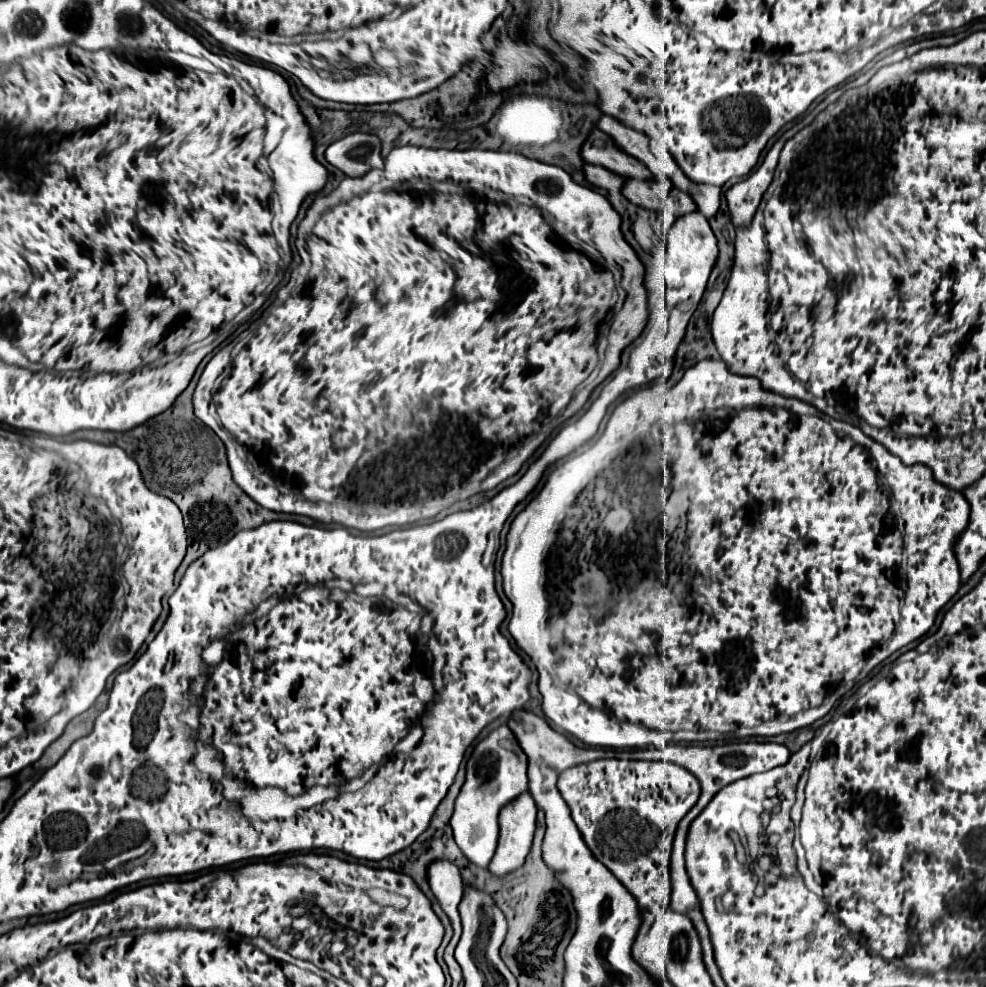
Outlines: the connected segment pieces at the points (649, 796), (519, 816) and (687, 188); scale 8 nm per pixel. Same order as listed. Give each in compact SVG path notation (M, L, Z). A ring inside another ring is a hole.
M594 760L586 764L578 764L570 770L560 772L558 790L566 800L572 820L578 826L584 842L592 850L592 854L626 886L626 890L636 898L642 908L642 928L638 932L634 950L642 950L642 940L656 920L656 912L670 908L670 854L674 832L680 820L670 820L670 808L662 808L662 768L664 761L644 760Z
M522 792L518 800L512 800L506 808L502 808L502 816L498 816L498 848L488 866L492 874L504 876L524 864L536 830L536 812L538 808L530 792Z
M682 178L682 188L678 188L686 194L692 196L692 200L696 202L698 210L706 216L706 218L712 218L718 208L720 208L720 194L722 190L718 186L708 186L708 184L694 184L692 180L688 178Z

